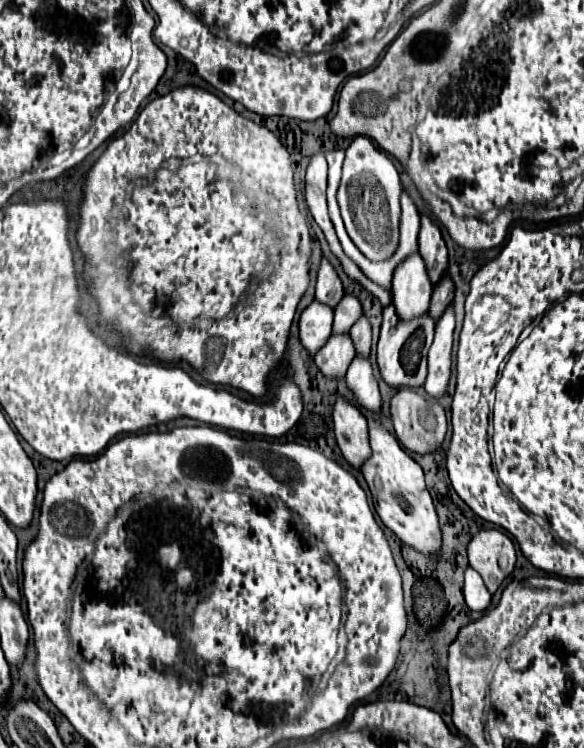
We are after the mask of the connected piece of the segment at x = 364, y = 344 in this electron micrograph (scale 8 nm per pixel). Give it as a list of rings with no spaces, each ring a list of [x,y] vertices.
[[[362,316],[354,328],[350,330],[350,338],[354,340],[354,348],[358,356],[368,356],[370,354],[370,340],[372,340],[372,330],[370,324],[366,320],[366,316]]]

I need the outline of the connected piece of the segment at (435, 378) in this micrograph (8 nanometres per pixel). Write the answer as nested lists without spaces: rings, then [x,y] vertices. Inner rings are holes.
[[[452,306],[436,322],[436,336],[428,352],[428,378],[424,390],[432,398],[442,398],[448,390],[452,374],[452,334],[454,334],[454,310]]]

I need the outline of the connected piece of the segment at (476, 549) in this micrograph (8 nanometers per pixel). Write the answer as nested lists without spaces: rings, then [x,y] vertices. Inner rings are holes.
[[[482,530],[468,544],[470,566],[484,578],[486,588],[494,594],[516,566],[512,540],[500,530]]]

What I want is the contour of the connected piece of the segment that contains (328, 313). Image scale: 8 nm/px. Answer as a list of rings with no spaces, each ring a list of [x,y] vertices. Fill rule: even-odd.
[[[314,300],[300,316],[300,342],[308,350],[310,358],[326,344],[332,334],[332,310],[326,304]]]

